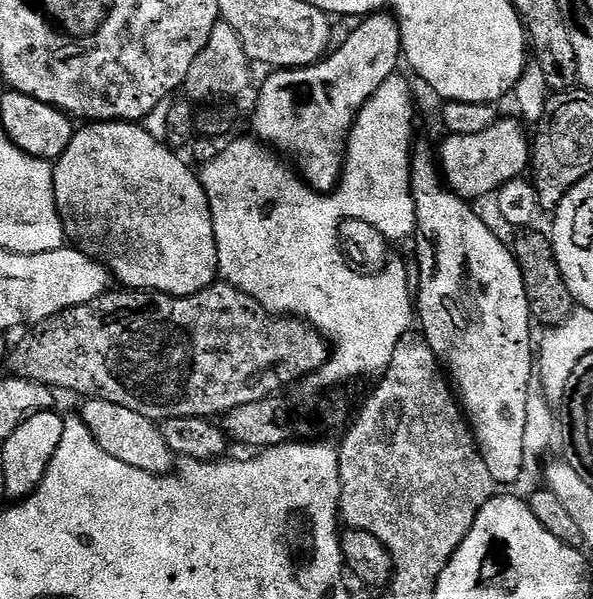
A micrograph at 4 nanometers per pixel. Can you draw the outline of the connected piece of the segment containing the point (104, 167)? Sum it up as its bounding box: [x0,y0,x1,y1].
[53,121,218,297]

